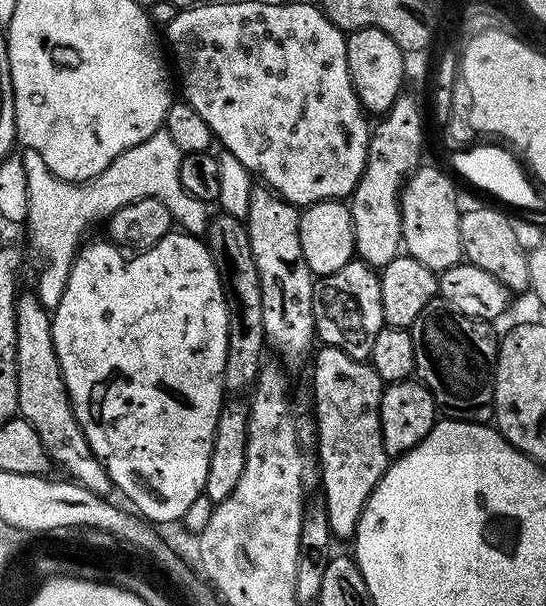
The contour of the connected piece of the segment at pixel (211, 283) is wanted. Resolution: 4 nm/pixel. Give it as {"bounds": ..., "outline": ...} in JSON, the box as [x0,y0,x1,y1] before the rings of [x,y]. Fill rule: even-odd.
{"bounds":[52,232,229,522],"outline":[[[171,232],[159,244],[149,250],[134,253],[133,258],[125,259],[114,243],[108,240],[82,245],[71,268],[71,276],[67,280],[67,292],[63,292],[63,300],[59,300],[56,310],[52,311],[53,339],[55,352],[59,356],[61,371],[67,384],[69,399],[73,405],[75,416],[91,444],[97,459],[105,465],[105,471],[111,476],[114,487],[122,490],[130,498],[132,509],[142,519],[153,522],[177,522],[185,517],[187,508],[195,504],[199,495],[205,493],[207,484],[207,468],[211,460],[211,448],[217,421],[223,405],[223,383],[221,373],[227,360],[227,324],[229,309],[225,303],[225,293],[221,287],[221,277],[213,263],[208,245],[200,237],[188,232]]]}

